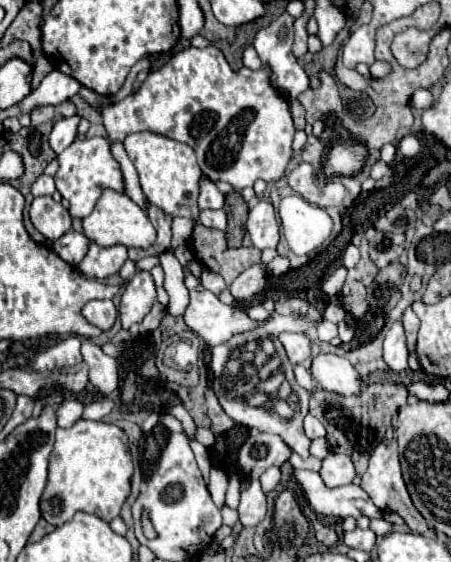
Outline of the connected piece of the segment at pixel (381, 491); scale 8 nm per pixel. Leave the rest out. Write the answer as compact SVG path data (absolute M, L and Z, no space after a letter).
M383 440L377 448L375 448L375 452L373 452L373 456L371 456L371 460L369 460L369 468L367 468L367 472L363 474L363 478L361 478L361 488L369 494L369 498L373 500L373 504L379 508L379 510L383 510L383 512L397 512L403 520L405 520L405 524L413 530L413 532L419 532L419 534L427 534L427 530L429 530L429 526L427 526L427 522L423 520L423 516L419 514L419 510L413 506L413 502L411 502L411 498L409 498L409 492L407 492L407 488L405 488L405 482L403 482L403 476L401 476L401 466L399 466L399 452L397 452L397 442L395 440Z

